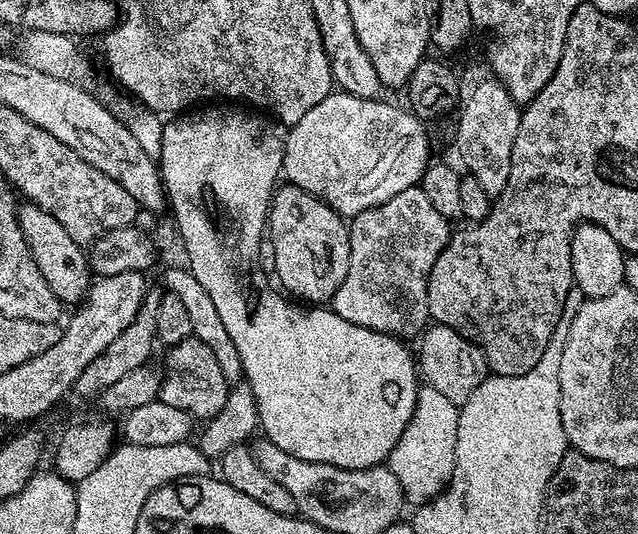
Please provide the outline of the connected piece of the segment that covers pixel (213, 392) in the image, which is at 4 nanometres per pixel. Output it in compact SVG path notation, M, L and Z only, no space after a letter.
M192 337L174 344L168 351L171 352L167 355L167 371L163 375L163 384L159 386L158 402L187 411L195 421L206 421L221 413L229 403L229 384L225 373L221 373L217 357L213 357L213 349Z

